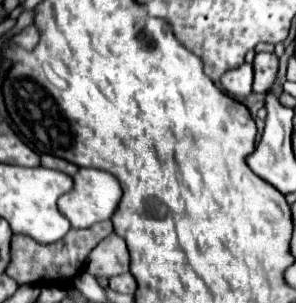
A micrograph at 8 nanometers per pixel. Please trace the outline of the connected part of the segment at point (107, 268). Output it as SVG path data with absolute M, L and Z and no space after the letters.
M112 232L90 252L90 274L96 278L112 278L128 272L128 246Z

